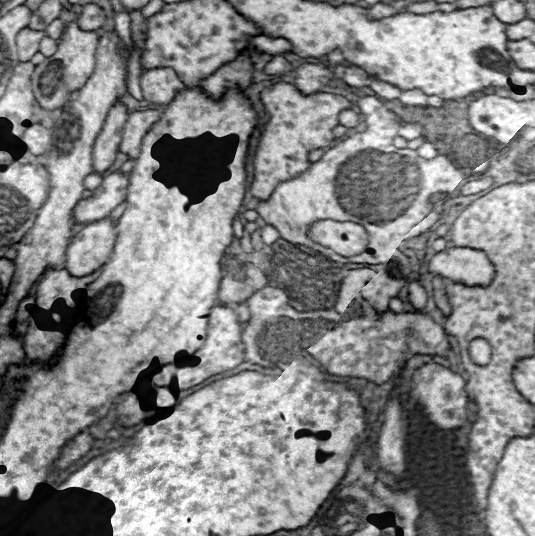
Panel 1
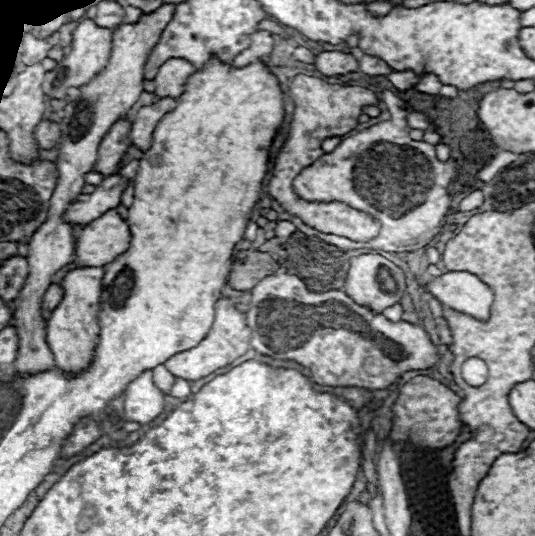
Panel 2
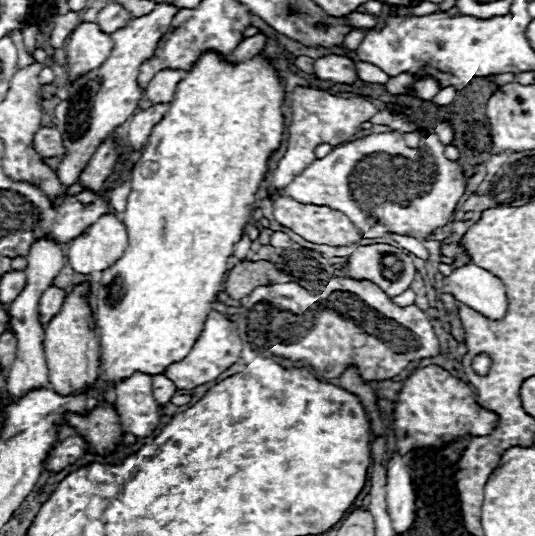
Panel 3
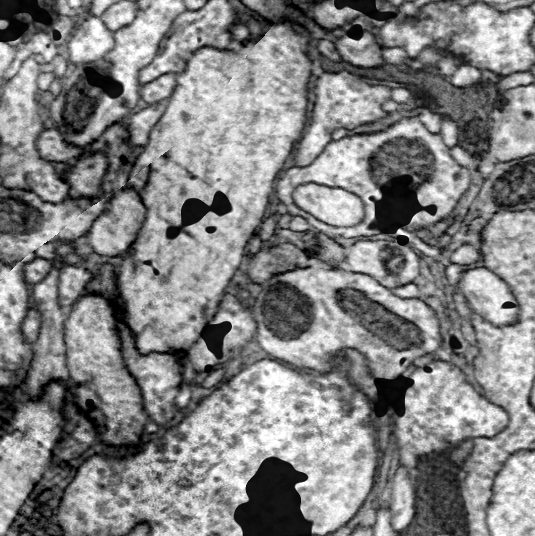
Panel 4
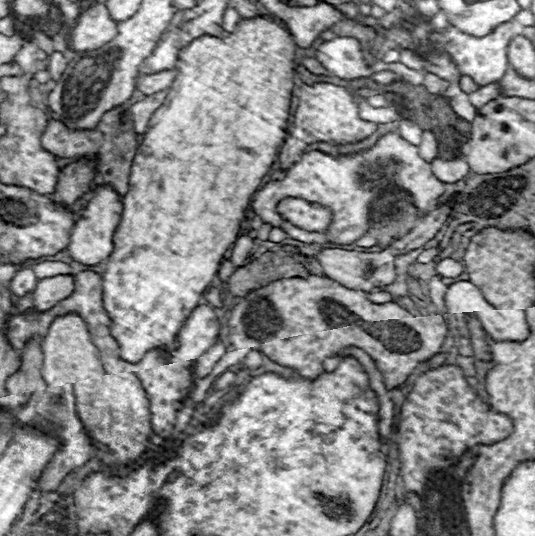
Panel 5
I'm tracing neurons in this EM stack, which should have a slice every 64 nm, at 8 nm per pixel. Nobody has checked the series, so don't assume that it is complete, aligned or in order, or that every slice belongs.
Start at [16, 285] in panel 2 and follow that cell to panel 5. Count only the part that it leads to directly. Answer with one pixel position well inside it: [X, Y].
[25, 282]

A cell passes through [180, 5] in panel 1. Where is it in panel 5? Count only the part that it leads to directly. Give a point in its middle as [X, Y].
[207, 20]

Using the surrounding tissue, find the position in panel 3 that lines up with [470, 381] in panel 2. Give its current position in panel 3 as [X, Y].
[477, 373]

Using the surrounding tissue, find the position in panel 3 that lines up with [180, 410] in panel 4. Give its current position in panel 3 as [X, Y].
[163, 427]

